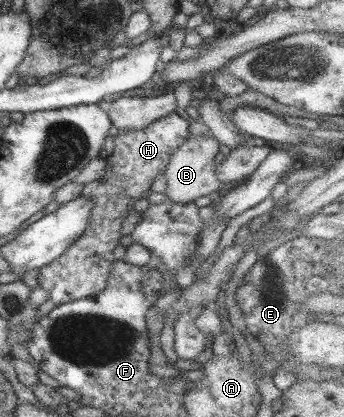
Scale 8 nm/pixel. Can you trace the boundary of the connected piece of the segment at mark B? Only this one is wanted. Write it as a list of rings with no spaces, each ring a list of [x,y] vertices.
[[[188,134],[184,138],[182,144],[171,154],[163,172],[166,181],[163,195],[166,196],[168,203],[184,204],[206,195],[215,197],[224,190],[222,182],[214,174],[214,156],[219,152],[219,144],[220,142],[212,134],[208,136]]]

